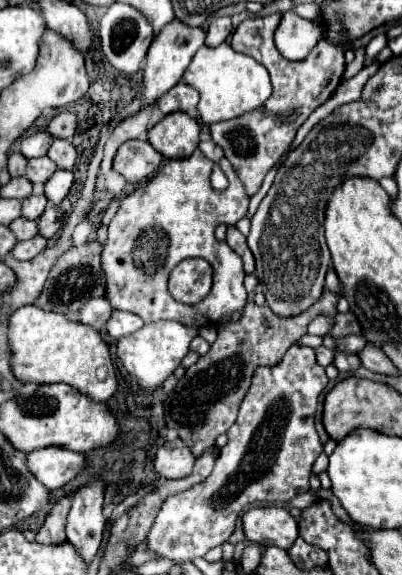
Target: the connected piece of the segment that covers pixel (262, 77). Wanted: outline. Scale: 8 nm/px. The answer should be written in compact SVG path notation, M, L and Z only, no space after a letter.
M227 42L219 44L217 48L201 46L197 54L193 56L189 68L185 70L183 82L199 90L201 100L199 100L197 110L205 124L231 120L245 112L251 112L259 108L269 98L269 92L271 92L267 70L251 56L235 52Z

